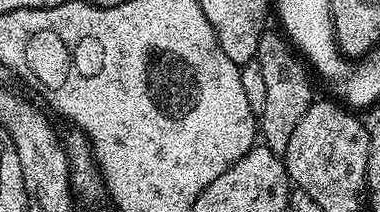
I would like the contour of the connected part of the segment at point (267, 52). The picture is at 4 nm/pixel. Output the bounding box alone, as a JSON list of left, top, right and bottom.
[256,34,315,155]

